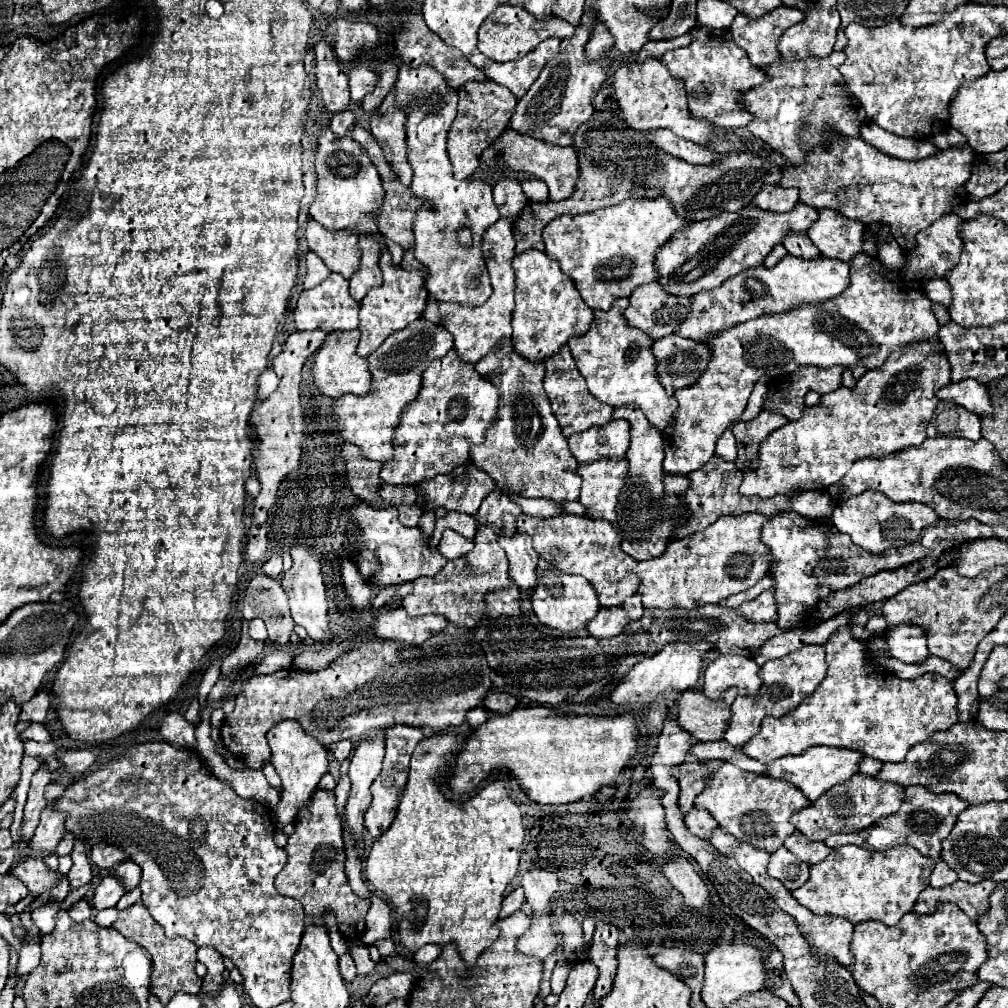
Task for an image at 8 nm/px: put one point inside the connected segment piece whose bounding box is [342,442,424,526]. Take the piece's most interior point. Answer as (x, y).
(362, 474)

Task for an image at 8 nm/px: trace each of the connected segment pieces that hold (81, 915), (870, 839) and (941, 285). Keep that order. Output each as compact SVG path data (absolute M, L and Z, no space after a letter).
M80 900L80 902L76 902L76 904L72 904L72 906L70 906L68 914L70 914L70 918L72 918L72 920L82 922L82 920L88 920L88 918L92 916L92 908L90 908L88 900Z
M908 786L908 788L904 788L904 804L900 806L900 812L896 812L896 816L886 816L884 820L878 820L876 824L872 824L872 828L866 828L864 832L832 834L826 840L826 844L832 850L846 846L846 844L856 844L866 850L888 850L892 846L908 844L908 846L920 850L924 856L936 860L936 858L940 858L942 840L948 838L948 832L954 828L956 818L964 808L968 808L968 804L954 794L932 794L926 788Z
M932 278L928 280L928 286L926 286L926 296L932 300L932 302L940 302L944 306L950 304L952 300L952 292L950 292L950 286L944 278Z

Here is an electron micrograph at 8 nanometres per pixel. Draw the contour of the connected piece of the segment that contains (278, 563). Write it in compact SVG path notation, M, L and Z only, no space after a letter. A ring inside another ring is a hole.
M274 554L274 556L262 566L262 570L264 570L266 576L272 576L272 578L280 576L280 574L282 574L282 558L280 558L278 554Z

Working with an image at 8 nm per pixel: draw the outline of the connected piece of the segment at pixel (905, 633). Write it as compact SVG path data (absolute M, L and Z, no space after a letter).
M900 624L886 630L886 642L890 646L890 656L906 664L918 664L930 656L922 628L912 624Z

